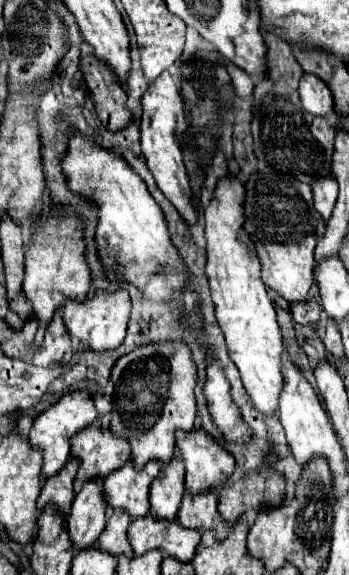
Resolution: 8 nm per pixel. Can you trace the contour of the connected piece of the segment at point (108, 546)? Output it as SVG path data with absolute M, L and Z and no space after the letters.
M113 509L107 519L107 525L95 545L111 555L125 553L127 557L133 557L133 547L127 539L129 523L131 523L131 517L123 509Z

